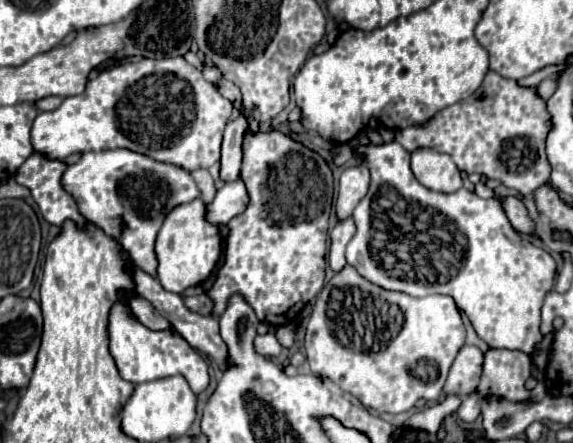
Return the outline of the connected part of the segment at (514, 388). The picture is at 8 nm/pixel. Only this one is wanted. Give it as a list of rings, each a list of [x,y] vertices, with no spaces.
[[[489,349],[483,357],[483,375],[477,387],[477,395],[503,397],[509,401],[541,399],[525,389],[525,381],[531,375],[529,355],[523,351]]]

